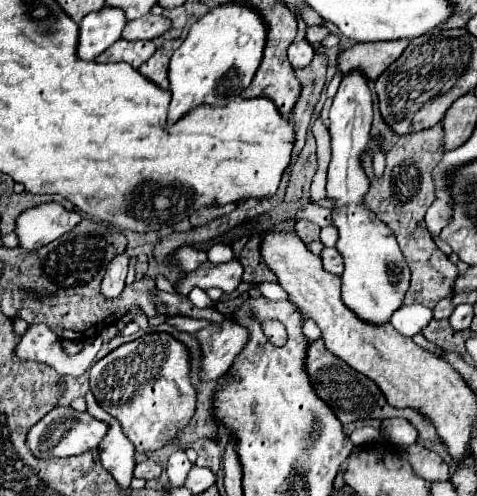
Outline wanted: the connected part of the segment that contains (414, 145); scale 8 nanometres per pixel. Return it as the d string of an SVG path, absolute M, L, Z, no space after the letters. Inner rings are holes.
M438 122L438 126L432 126L430 130L400 136L400 140L386 152L386 170L382 180L374 180L364 196L364 206L380 220L384 220L396 236L398 246L412 272L410 286L402 304L422 304L434 308L442 298L454 294L454 278L458 276L458 268L436 246L424 224L424 214L434 202L432 170L434 166L438 166L438 162L442 162L442 156L446 152L442 142L442 122Z

